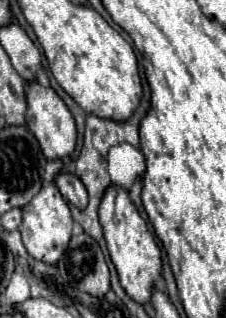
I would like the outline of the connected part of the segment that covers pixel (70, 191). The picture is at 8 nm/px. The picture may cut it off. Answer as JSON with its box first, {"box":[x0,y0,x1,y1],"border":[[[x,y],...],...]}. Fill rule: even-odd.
{"box":[53,171,87,209],"border":[[[59,171],[53,175],[53,181],[55,185],[59,187],[59,191],[63,193],[63,197],[77,205],[79,209],[85,209],[87,205],[87,191],[83,187],[83,183],[79,181],[79,177],[75,177],[73,173],[67,173],[67,171]]]}

